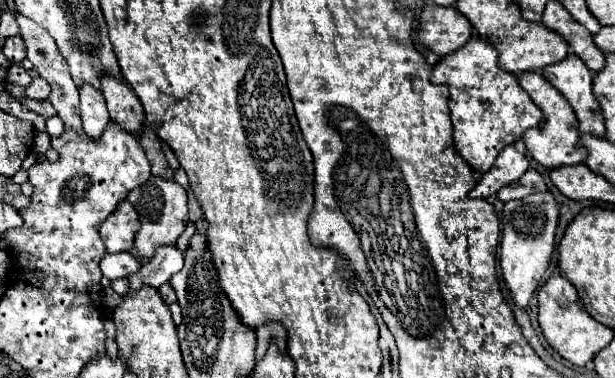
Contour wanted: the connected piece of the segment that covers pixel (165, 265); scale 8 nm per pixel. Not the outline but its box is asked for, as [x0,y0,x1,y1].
[128,244,184,294]

